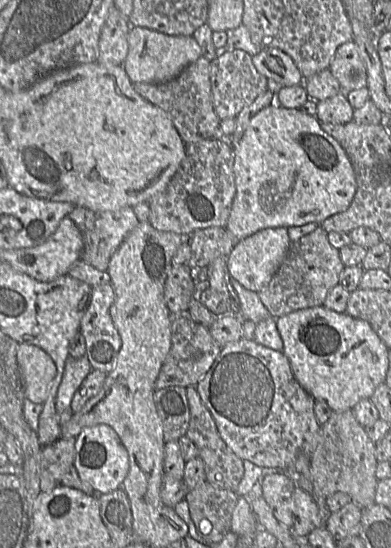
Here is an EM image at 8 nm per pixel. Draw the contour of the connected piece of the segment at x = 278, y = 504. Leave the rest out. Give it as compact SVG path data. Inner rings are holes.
M287 473L266 474L261 481L262 496L275 518L287 528L293 525L295 482Z

